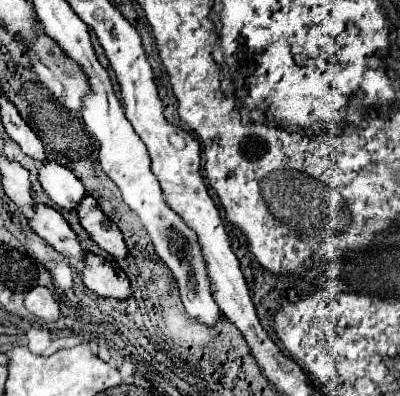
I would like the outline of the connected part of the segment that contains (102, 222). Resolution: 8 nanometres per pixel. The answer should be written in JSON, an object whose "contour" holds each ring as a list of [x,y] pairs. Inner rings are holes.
{"contour":[[[84,196],[80,206],[74,210],[78,214],[78,220],[82,228],[90,234],[90,238],[108,254],[116,258],[126,258],[128,248],[124,244],[120,228],[100,210],[98,202],[92,196]]]}

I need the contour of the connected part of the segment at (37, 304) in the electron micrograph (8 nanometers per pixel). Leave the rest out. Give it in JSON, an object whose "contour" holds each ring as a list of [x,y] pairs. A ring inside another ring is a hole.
{"contour":[[[34,286],[26,294],[24,304],[34,316],[38,316],[38,318],[42,318],[46,322],[54,322],[60,316],[60,308],[58,308],[56,300],[52,298],[52,294],[50,294],[50,290],[46,286]]]}

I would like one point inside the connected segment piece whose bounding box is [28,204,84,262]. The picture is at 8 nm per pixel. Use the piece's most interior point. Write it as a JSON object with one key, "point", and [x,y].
{"point":[48,223]}

